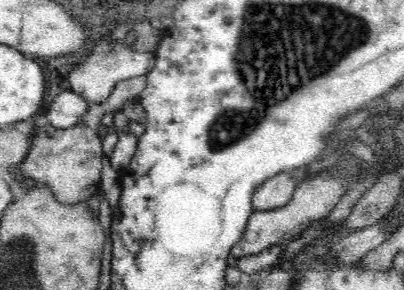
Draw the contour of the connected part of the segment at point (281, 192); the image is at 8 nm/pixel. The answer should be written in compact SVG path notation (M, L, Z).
M291 169L277 173L275 177L263 181L251 197L254 211L271 211L287 205L297 186Z

